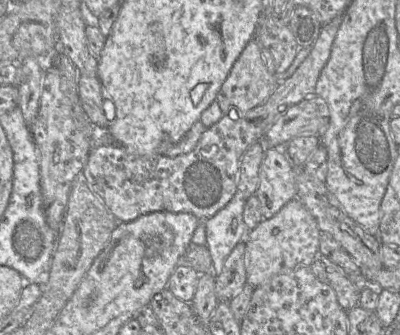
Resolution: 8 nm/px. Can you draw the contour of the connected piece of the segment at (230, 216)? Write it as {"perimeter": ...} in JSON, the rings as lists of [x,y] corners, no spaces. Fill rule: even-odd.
{"perimeter":[[[238,191],[216,214],[204,221],[206,245],[212,259],[212,274],[220,274],[226,258],[248,233],[243,220],[246,199]]]}

